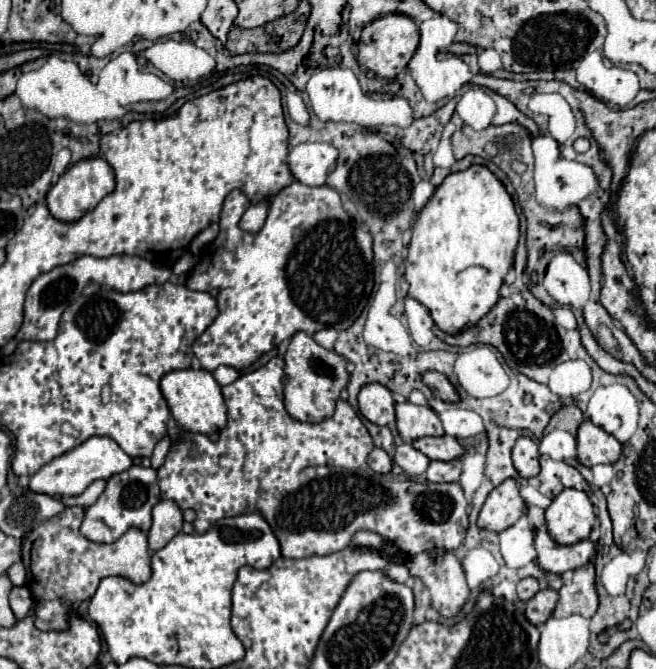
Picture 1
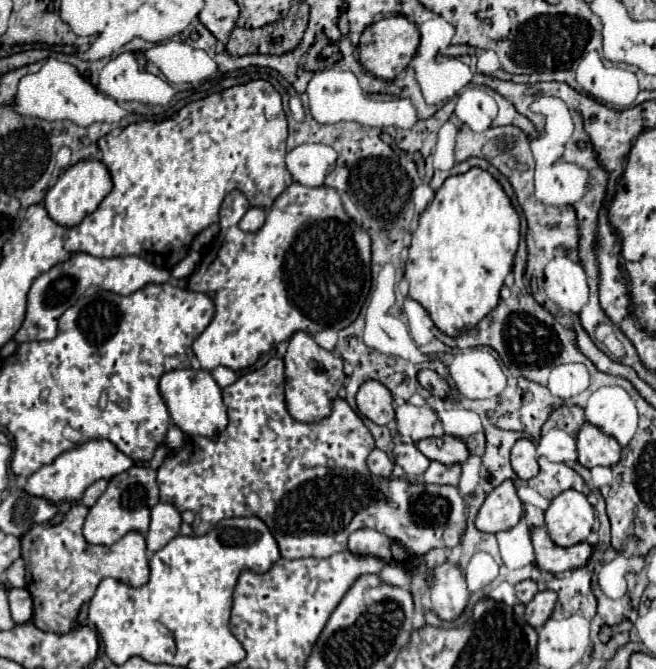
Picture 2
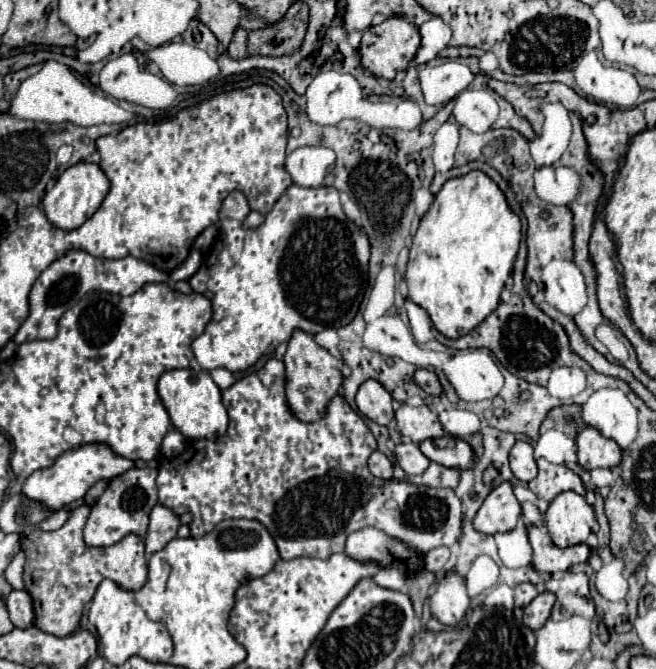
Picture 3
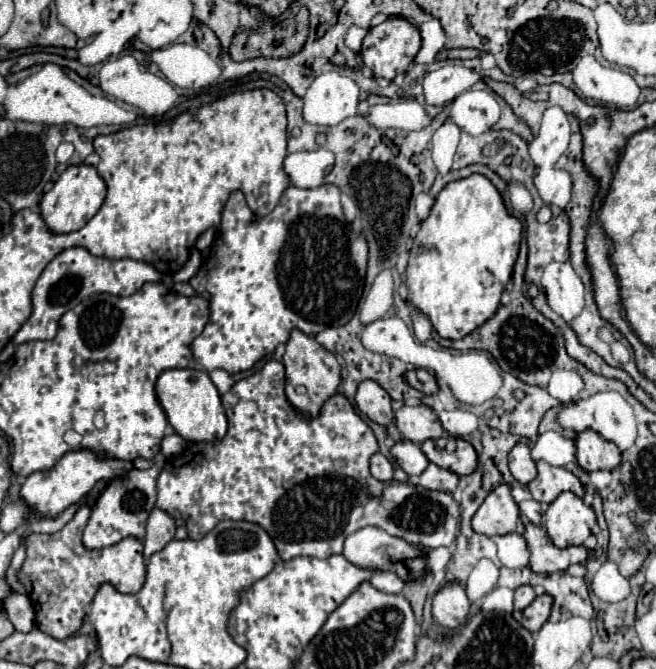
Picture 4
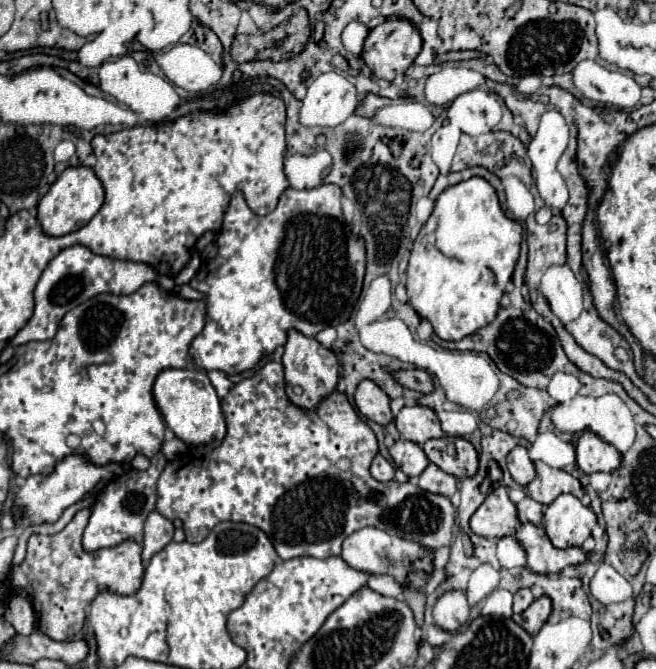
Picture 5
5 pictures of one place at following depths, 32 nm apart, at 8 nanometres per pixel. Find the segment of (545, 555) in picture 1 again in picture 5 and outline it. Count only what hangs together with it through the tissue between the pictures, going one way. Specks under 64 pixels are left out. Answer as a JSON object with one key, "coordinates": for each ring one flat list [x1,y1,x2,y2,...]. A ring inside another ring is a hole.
{"coordinates":[[530,522,522,524,514,538,522,544,526,552,526,568,536,574,554,574,560,572,566,566,576,566,586,560,586,554,582,548,554,548,548,540,542,526,534,526]]}

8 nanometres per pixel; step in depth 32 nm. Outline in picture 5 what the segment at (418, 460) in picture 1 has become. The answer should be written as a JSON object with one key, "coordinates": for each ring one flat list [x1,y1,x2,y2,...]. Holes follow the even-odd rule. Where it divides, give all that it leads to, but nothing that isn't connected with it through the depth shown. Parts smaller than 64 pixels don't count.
{"coordinates":[[396,440,390,448,388,448,394,464,406,474,406,476,418,476,426,470,426,466,430,464,430,460,426,458,424,450,418,444,412,444,408,440]]}

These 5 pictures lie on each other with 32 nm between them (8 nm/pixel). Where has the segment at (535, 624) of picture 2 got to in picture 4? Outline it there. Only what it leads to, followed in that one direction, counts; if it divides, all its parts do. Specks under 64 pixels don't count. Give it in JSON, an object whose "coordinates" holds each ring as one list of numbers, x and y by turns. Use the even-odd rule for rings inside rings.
{"coordinates":[[542,594,538,596,522,614,522,626,530,632,538,632,542,628,542,624,548,620,550,616,550,610,552,610,552,596,548,594]]}

